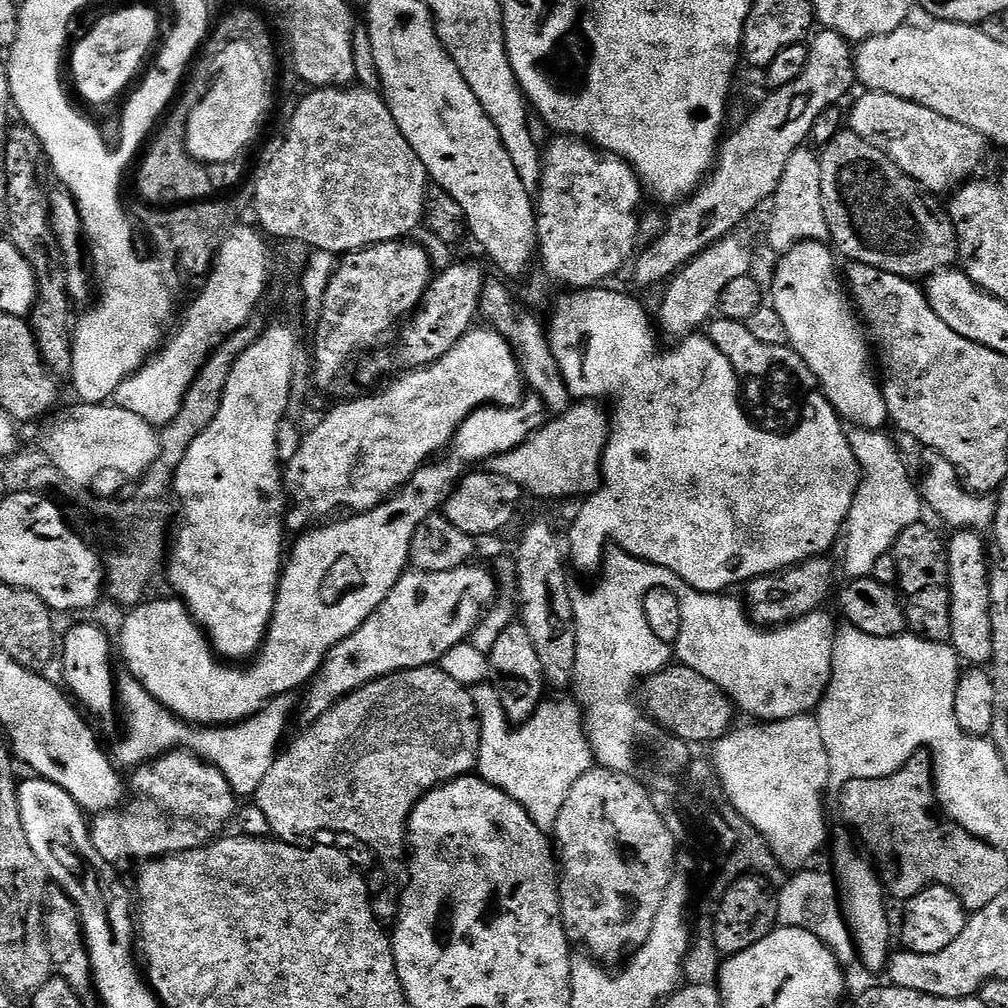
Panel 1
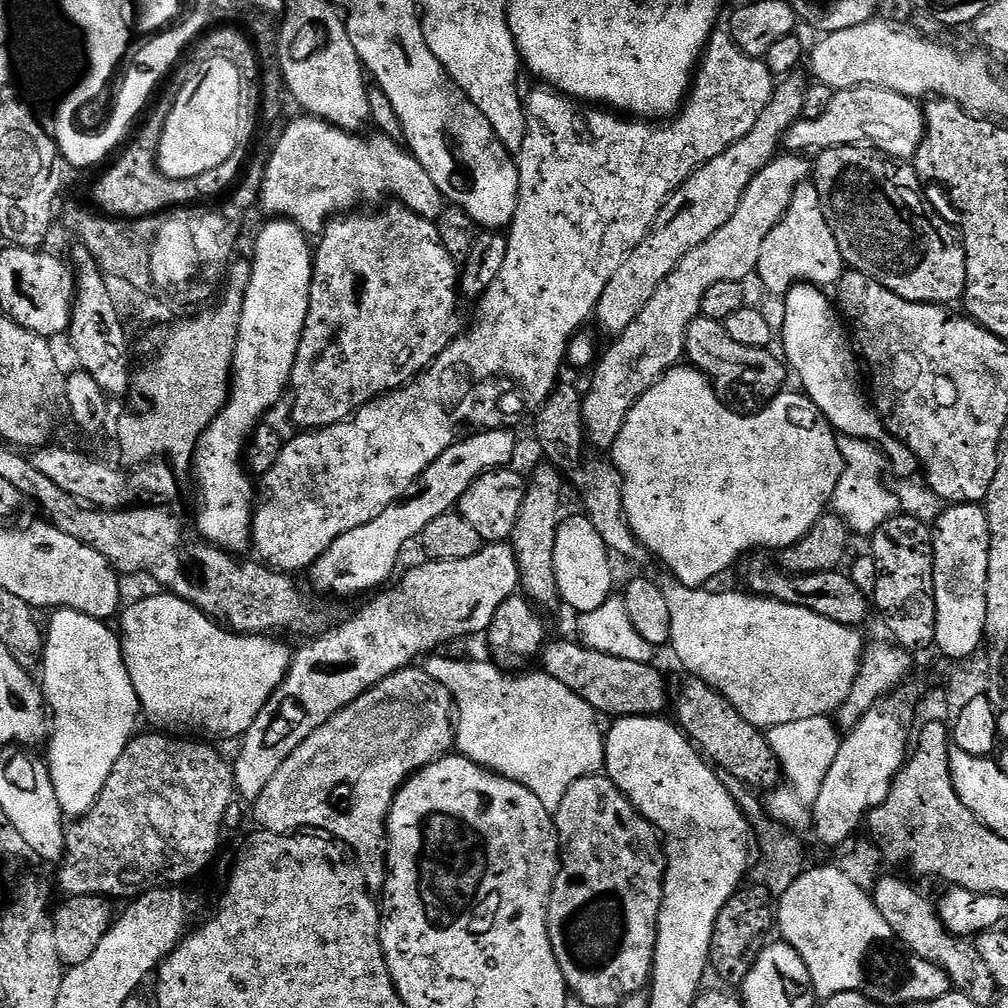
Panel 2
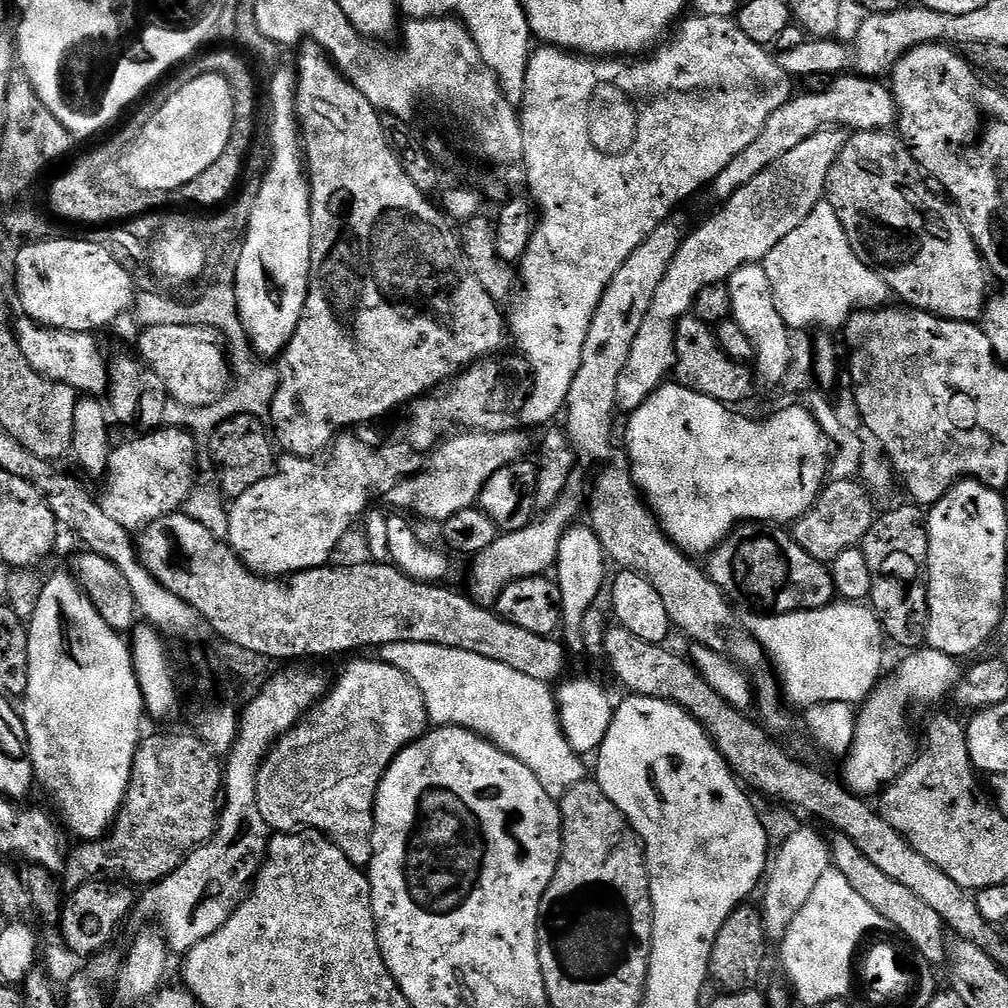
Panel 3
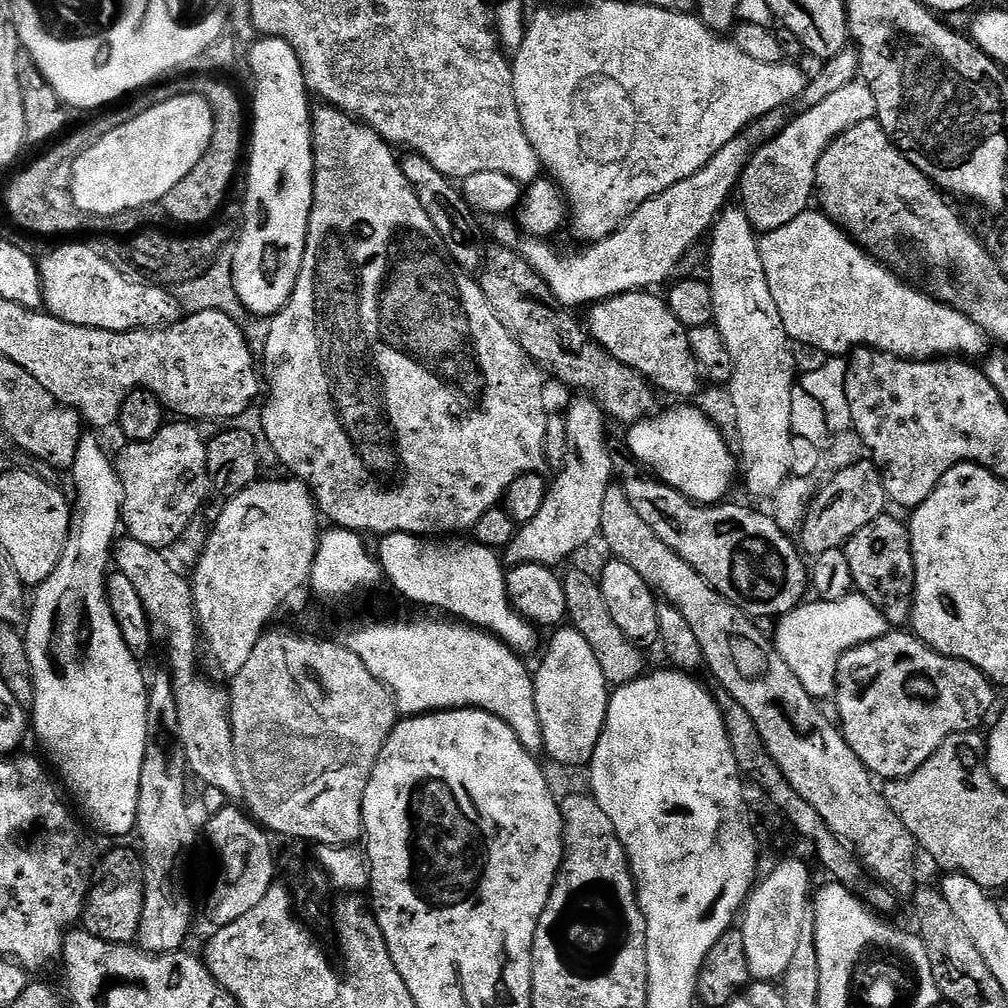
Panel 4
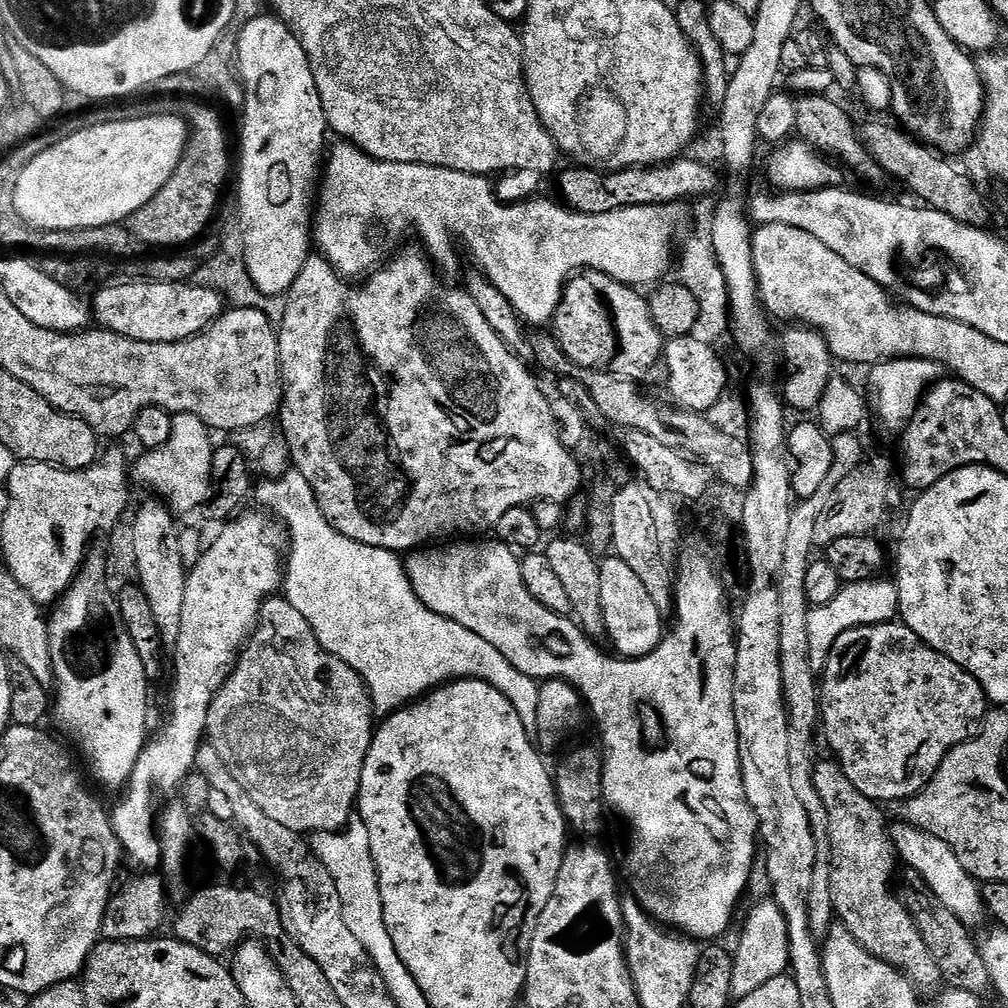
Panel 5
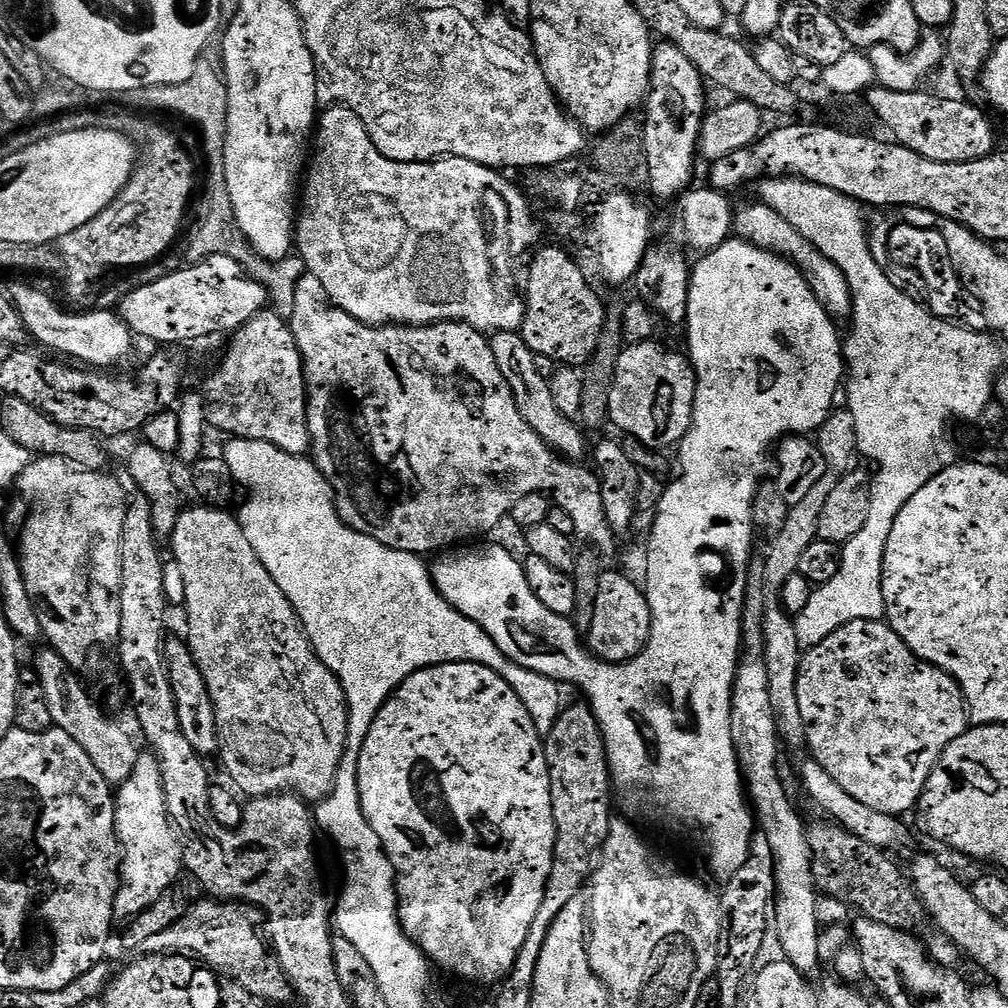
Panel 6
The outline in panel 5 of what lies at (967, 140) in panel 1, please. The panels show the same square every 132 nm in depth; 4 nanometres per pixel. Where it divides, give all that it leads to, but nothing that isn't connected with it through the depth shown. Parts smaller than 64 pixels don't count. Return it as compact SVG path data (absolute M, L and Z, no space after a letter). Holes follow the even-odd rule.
M349 142L337 145L333 152L331 149L327 153L322 179L318 184L318 199L314 204L314 244L320 247L317 248L319 255L328 260L330 266L334 266L339 276L364 278L381 267L397 251L396 239L400 232L396 227L401 220L406 227L413 228L420 235L419 243L441 269L452 268L456 264L452 236L457 236L464 243L465 250L476 259L475 267L488 277L502 298L509 300L520 320L530 326L547 325L551 321L560 305L564 285L585 270L601 272L611 280L629 286L655 286L667 277L664 275L668 267L671 264L673 267L672 247L676 244L680 223L686 220L683 203L630 206L622 210L610 210L610 214L573 212L555 199L520 200L517 204L503 204L496 200L496 192L491 184L493 181L489 177L425 164L395 164L376 160Z

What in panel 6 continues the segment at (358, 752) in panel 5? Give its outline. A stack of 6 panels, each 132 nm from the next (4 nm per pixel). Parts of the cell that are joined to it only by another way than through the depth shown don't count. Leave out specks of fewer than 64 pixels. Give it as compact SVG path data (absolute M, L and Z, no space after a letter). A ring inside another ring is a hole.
M185 507L181 511L178 522L172 531L170 547L172 547L171 559L178 566L178 570L182 570L182 582L186 586L182 608L183 611L188 611L188 636L186 635L188 651L191 652L194 662L206 682L206 690L209 691L214 706L218 742L220 743L218 760L224 763L229 778L245 792L245 797L295 794L305 802L319 802L330 794L330 790L334 786L334 778L338 774L338 766L344 757L344 748L348 744L346 694L336 675L320 661L318 654L312 648L312 644L308 641L308 635L304 632L304 627L300 625L300 619L294 606L290 606L286 594L282 594L282 590L278 590L278 582L274 582L274 578L270 578L270 574L266 570L266 566L262 566L258 554L254 554L254 546L250 546L249 540L246 539L239 519L233 513L231 516L224 508L199 507Z

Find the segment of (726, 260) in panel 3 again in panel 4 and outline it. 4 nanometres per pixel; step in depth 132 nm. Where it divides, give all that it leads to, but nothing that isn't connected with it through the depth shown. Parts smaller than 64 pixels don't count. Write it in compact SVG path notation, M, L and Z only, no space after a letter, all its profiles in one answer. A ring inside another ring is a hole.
M857 78L850 82L850 86L842 86L842 90L830 94L830 98L818 102L818 106L804 108L801 113L797 120L789 119L783 130L777 136L773 136L767 144L760 145L752 153L752 161L744 167L744 178L738 185L738 200L740 196L739 203L757 233L763 234L778 230L778 226L786 226L786 222L794 222L794 218L798 218L798 214L809 211L811 204L808 203L811 200L813 203L814 200L816 171L822 154L831 146L832 141L846 130L850 130L850 126L858 126L858 122L875 120L876 103L874 94L870 94L870 86Z

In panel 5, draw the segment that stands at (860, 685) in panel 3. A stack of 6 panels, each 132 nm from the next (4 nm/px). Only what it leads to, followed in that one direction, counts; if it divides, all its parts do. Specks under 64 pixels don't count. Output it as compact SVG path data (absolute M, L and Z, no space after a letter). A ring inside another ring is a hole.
M891 579L860 580L857 584L845 583L830 602L815 605L809 614L810 658L816 670L823 669L830 650L846 630L854 630L871 624L886 624L897 619L900 611L898 590Z

